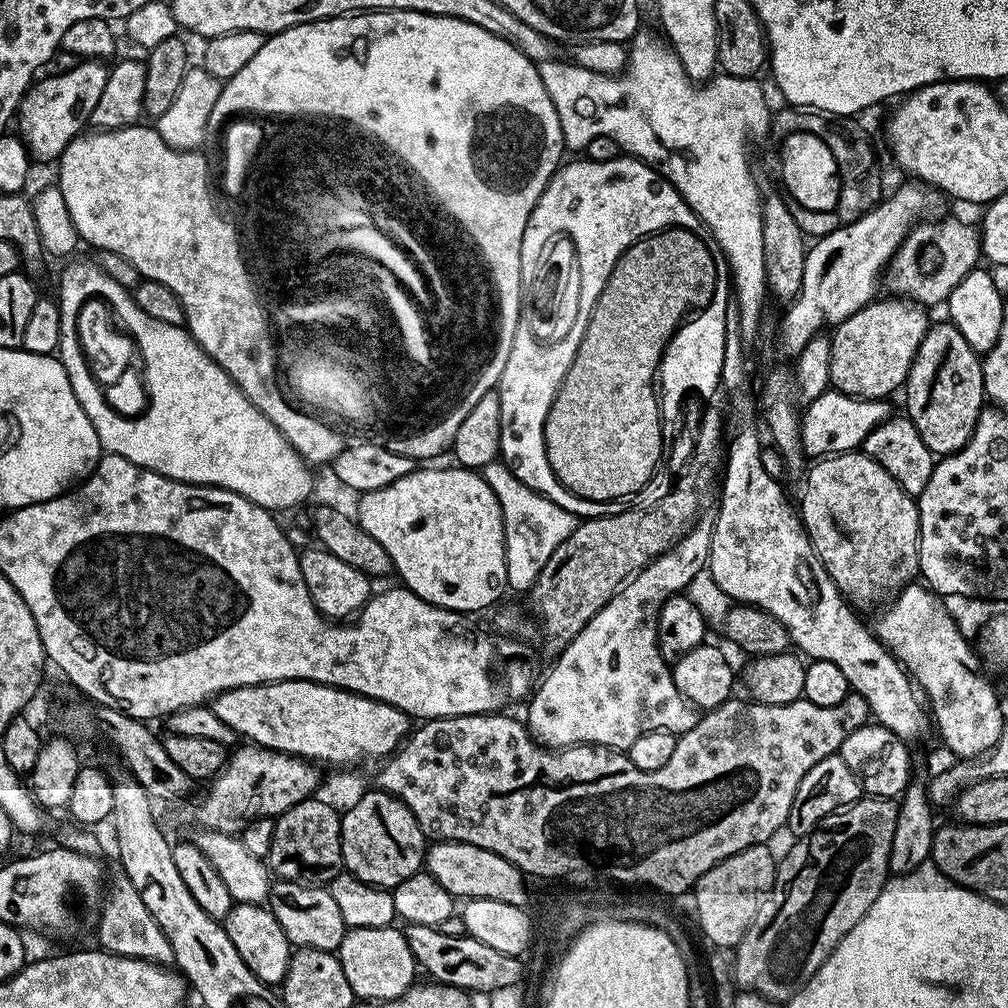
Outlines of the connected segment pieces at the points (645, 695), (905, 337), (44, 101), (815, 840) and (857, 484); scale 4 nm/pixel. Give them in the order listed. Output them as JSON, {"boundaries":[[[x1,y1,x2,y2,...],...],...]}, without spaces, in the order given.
{"boundaries":[[[711,515,702,516,681,536,680,541,640,569,623,588,615,592,610,602,606,602,606,606,602,606,602,610,598,610,598,614,594,614,594,618,590,618,590,622,586,622,586,626,564,647,563,652,555,657,553,664,556,665,549,670,544,681,539,681,527,701,526,727,537,744,553,750,572,748,576,744,598,744,602,748,626,750,636,739,642,738,642,734,650,734,654,730,679,734,689,732,696,725,697,709,685,700,678,686,674,686,669,661,664,660,660,653,656,618,668,599,683,593,684,587,700,571,703,573,707,569,714,520]],[[888,298,892,300,873,299,862,310,850,318,835,325,830,339,830,384,835,391,845,392,847,396,859,396,862,400,883,400,891,397,891,392,899,393,908,378,912,360,916,356,922,338,928,333,930,319,921,305,907,298]],[[91,58,76,62,73,68,60,72,57,76,37,79,20,100,18,109,18,135,28,147,28,155,33,161,59,161,60,155,70,146,74,137,85,131,86,121,91,117,102,89,106,87,109,65]],[[861,798,855,804,850,804,848,807,840,809,840,811,832,813,821,822,820,827,812,829,807,836,795,841,796,845,785,854,784,860,782,856,779,861,776,869,776,880,773,882,767,896,761,902,754,922,746,930,742,942,736,945,734,949,736,961,731,961,730,967,734,973,735,983,743,991,756,992,759,996,764,996,768,1000,787,1002,817,972,822,966,822,962,826,962,826,958,830,958,830,954,838,946,838,942,842,942,842,938,846,938,846,934,850,934,850,930,854,930,854,926,858,926,858,922,864,917,866,910,870,910,870,906,874,906,874,898,878,898,878,894,884,889,885,884,890,879,888,863,890,862,890,846,894,842,894,826,897,818,898,804,895,799]],[[853,450,842,452,834,456,825,456,817,459,816,464,808,472,808,481,804,484,804,497,798,500,798,515,804,522,804,530,808,534,809,540,817,557,824,559,824,568,828,571,828,576,833,580,835,591,839,592,845,600,853,605,868,608,871,604,883,605,891,601,899,593,900,589,913,583,917,579,920,571,920,509,917,501,904,491,902,485,894,479,889,472,883,468,876,460,864,455,863,451]]]}

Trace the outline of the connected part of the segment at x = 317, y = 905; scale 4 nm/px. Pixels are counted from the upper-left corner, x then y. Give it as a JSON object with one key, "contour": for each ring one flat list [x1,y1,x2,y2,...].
{"contour":[[277,879,272,885,270,907,274,918,278,918,278,926,282,926,289,945,296,948,313,947,314,950,333,953,339,949,346,926,327,887]]}

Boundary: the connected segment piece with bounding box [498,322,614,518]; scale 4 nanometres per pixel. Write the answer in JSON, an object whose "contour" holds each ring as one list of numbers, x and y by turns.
{"contour":[[574,322,567,332,559,338,552,338,547,344,539,340,527,326,521,327,512,343,510,358,502,366,498,391,500,393,500,454,499,459,507,464,509,470,521,482,554,502,562,510,571,512,577,518,610,516,614,508,611,503,599,500,587,500,569,492,566,486,554,474,546,454,544,427,550,414,550,406,560,389,560,383,566,378,574,362,574,354,584,337,584,324]]}

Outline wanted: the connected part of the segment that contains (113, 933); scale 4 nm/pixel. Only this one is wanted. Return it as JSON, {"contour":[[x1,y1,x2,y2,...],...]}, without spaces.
{"contour":[[117,874,113,880,111,877,110,891,107,893,98,925,99,932,99,947,115,956,129,956,165,966,174,961,174,950,170,950,170,938,162,934,162,926,154,922,154,914,146,910,146,902,138,898,138,890,134,890,134,886,123,874]]}

